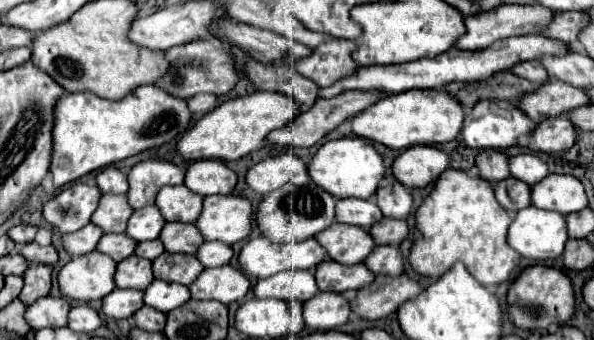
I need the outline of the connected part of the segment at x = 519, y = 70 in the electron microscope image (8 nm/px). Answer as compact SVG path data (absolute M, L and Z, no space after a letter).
M521 61L517 63L511 73L519 75L519 77L525 77L529 79L533 85L541 85L543 81L547 81L547 71L543 69L543 65L539 65L539 61Z

